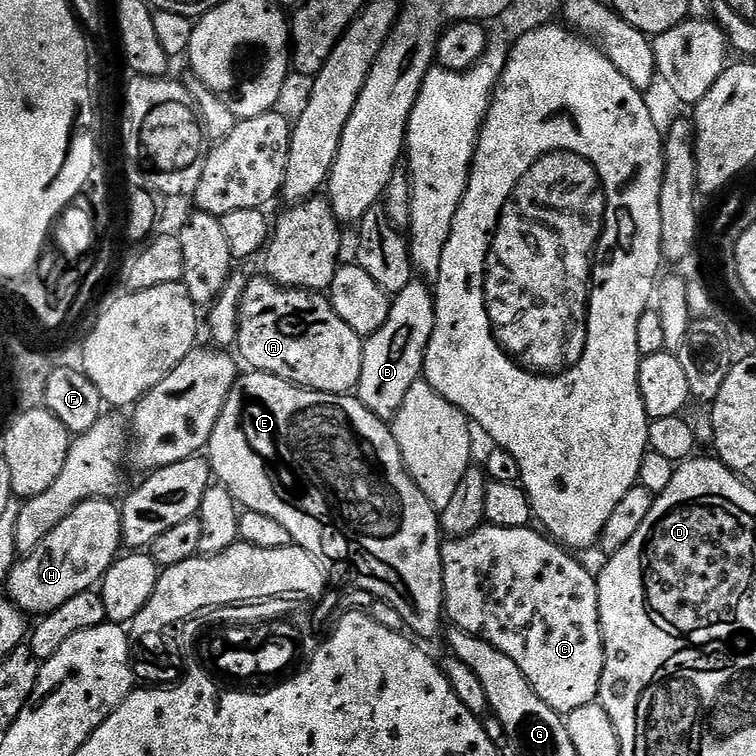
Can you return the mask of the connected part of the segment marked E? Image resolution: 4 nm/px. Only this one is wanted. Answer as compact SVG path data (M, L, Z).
M248 370L237 379L236 385L230 390L226 398L226 406L222 406L222 414L214 426L214 434L208 439L206 459L212 466L212 475L226 490L241 503L247 511L258 514L270 514L274 522L279 522L290 530L290 538L297 548L304 548L314 559L319 560L325 573L332 574L336 564L347 580L354 582L354 586L360 588L361 593L377 600L384 600L398 614L402 614L405 629L409 633L417 632L420 636L432 640L440 632L440 619L445 619L444 611L444 567L442 566L442 533L440 530L440 517L437 509L433 508L426 494L418 490L418 486L412 481L412 475L406 470L402 454L398 450L398 442L392 436L391 427L364 405L360 399L352 394L338 392L314 392L310 388L301 388L278 378L274 374Z

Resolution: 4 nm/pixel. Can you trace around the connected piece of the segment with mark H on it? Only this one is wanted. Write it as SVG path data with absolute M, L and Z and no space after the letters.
M87 500L79 504L66 518L62 518L62 522L58 522L58 526L54 526L54 530L46 534L44 541L34 551L27 553L12 567L6 585L7 599L21 612L39 618L45 612L58 610L62 602L70 602L74 594L93 591L122 552L124 531L120 521L121 509L114 505L112 500Z

